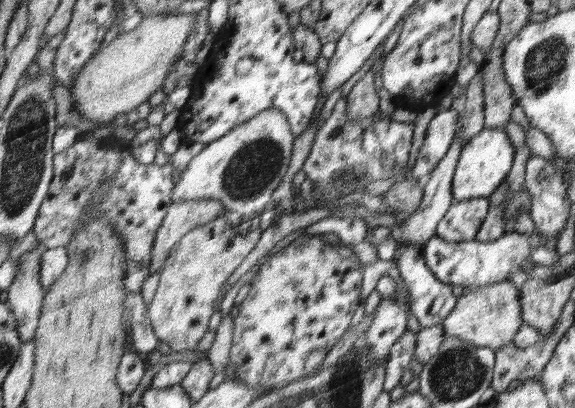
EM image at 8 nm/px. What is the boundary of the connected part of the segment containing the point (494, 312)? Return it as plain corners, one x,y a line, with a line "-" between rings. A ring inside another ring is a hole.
505,280
472,289
467,295
458,298
455,307
441,324
447,337
457,336
481,347
500,348
511,342
523,325
517,286
512,281

